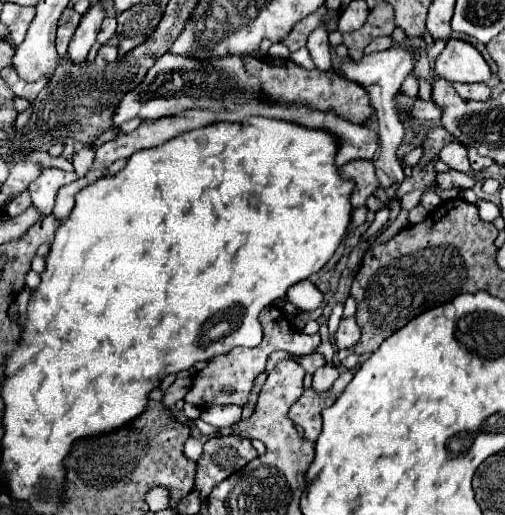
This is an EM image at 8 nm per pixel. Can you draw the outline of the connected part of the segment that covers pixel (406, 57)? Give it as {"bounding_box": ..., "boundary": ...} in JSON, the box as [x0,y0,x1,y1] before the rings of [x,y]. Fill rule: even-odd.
{"bounding_box":[342,46,416,184],"boundary":[[[396,46],[396,48],[388,48],[384,52],[372,52],[368,56],[364,56],[360,62],[352,62],[352,60],[344,60],[342,62],[342,72],[348,80],[354,80],[358,84],[362,84],[366,90],[368,90],[368,96],[370,96],[370,102],[372,102],[372,108],[376,110],[378,114],[378,122],[380,122],[380,156],[374,158],[374,166],[384,170],[390,180],[394,180],[394,184],[402,184],[404,180],[404,172],[402,172],[402,166],[398,162],[398,156],[396,156],[396,148],[402,144],[404,140],[404,128],[402,128],[402,122],[398,118],[398,112],[396,112],[396,96],[400,92],[400,86],[402,82],[408,78],[408,74],[412,72],[414,68],[414,62],[416,62],[416,56],[414,56],[414,48],[404,48],[404,46]]]}

